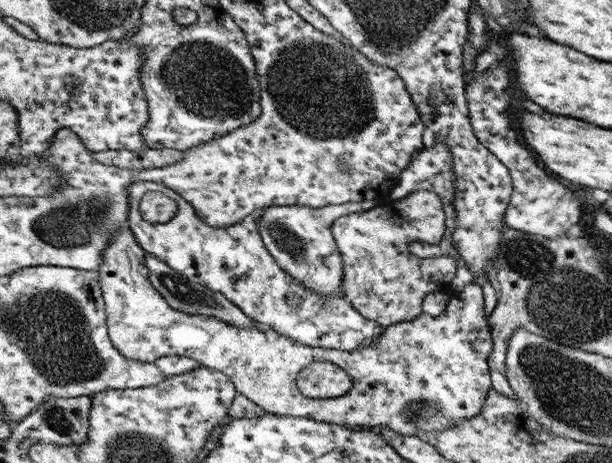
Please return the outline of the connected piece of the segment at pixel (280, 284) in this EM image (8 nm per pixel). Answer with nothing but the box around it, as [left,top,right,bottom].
[127,180,385,351]

